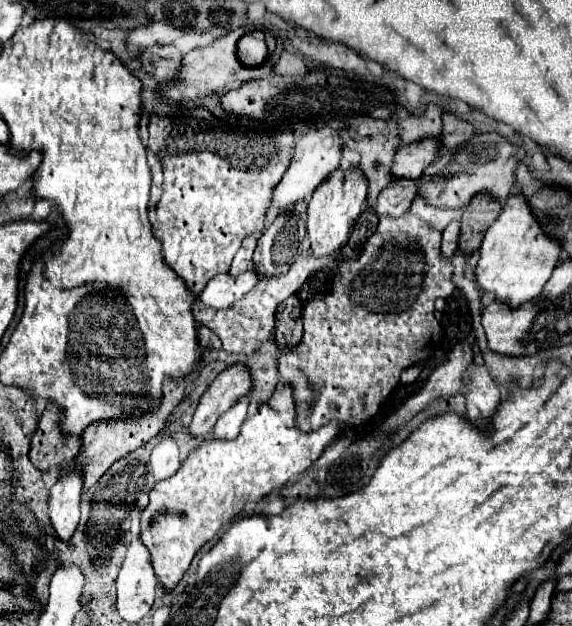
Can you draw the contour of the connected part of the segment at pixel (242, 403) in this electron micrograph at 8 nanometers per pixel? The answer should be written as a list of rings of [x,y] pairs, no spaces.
[[[241,397],[237,399],[237,403],[233,403],[233,407],[229,407],[215,423],[213,429],[213,437],[215,439],[235,439],[239,435],[241,423],[247,417],[247,407],[249,407],[251,399],[249,397]]]

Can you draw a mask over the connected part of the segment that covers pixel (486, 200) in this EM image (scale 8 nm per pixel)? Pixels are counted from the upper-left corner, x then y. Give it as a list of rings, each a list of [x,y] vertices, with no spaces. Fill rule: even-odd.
[[[477,193],[471,203],[463,211],[463,225],[461,225],[461,243],[459,249],[467,255],[479,249],[485,231],[497,219],[501,211],[501,203],[491,197],[489,193]]]

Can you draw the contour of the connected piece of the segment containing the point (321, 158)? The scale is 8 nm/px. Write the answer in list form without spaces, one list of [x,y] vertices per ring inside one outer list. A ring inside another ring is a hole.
[[[329,127],[317,129],[313,133],[305,133],[303,137],[297,139],[297,147],[295,147],[295,155],[291,159],[289,169],[285,171],[281,183],[277,185],[275,193],[273,193],[273,203],[267,211],[269,219],[273,219],[275,215],[279,215],[281,211],[289,211],[293,209],[293,205],[297,201],[303,201],[305,197],[309,197],[315,187],[319,187],[319,183],[339,167],[339,159],[341,159],[341,137],[339,131],[333,131]]]

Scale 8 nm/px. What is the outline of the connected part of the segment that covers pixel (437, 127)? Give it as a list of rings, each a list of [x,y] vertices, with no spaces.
[[[427,105],[421,115],[413,115],[407,113],[405,109],[399,109],[397,117],[403,143],[411,143],[415,139],[425,139],[425,137],[439,137],[443,127],[441,115],[443,109],[439,105]]]

